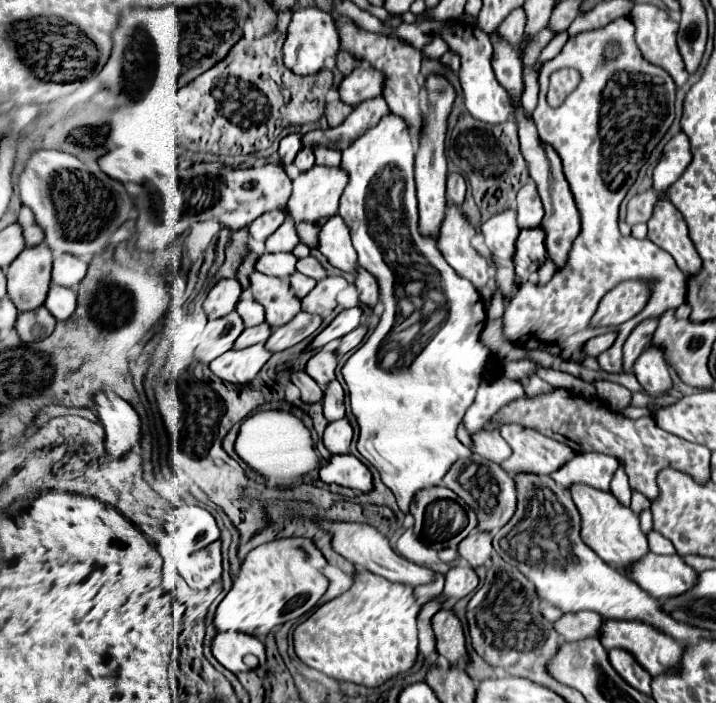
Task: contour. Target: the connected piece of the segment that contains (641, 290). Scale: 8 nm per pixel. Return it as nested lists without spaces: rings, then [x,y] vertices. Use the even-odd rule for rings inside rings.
[[[624,281],[602,297],[590,325],[594,325],[594,327],[620,325],[620,323],[628,321],[630,317],[634,317],[644,307],[646,301],[648,301],[646,283]]]

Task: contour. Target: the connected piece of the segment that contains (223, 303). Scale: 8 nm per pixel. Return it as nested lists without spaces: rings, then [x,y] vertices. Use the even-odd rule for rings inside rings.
[[[220,279],[204,299],[202,307],[204,307],[206,317],[218,319],[218,317],[228,315],[236,307],[240,293],[242,293],[242,287],[236,279]]]

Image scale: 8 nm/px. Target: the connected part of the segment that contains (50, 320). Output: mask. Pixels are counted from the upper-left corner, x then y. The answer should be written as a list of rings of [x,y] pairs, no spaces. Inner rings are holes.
[[[46,307],[20,313],[16,321],[16,331],[24,343],[48,337],[54,331],[54,327],[56,327],[56,317],[52,317],[52,313]]]

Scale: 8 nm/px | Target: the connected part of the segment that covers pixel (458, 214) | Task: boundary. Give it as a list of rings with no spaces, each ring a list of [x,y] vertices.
[[[448,201],[446,215],[438,233],[440,251],[448,261],[448,265],[456,273],[460,273],[460,277],[472,281],[472,285],[480,289],[490,279],[490,273],[488,273],[490,267],[488,267],[488,261],[472,247],[470,241],[474,235],[476,235],[476,229],[470,225],[462,209],[452,205],[452,201]]]

